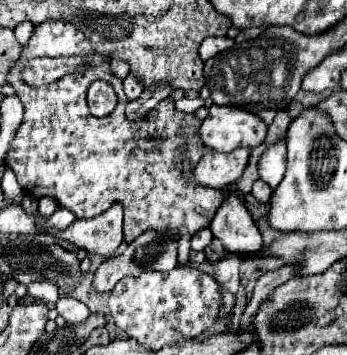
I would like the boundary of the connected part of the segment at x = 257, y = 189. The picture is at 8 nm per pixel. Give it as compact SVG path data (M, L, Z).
M258 180L258 182L254 184L254 188L252 188L252 196L254 196L258 202L266 204L266 202L270 200L270 196L272 196L272 188L270 188L268 184L264 184L262 180Z

